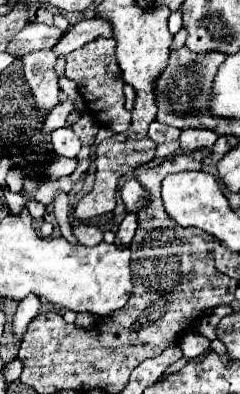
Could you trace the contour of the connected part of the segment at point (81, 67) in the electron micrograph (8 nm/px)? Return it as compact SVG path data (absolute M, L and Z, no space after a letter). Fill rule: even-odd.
M98 38L94 42L84 44L82 48L70 52L66 64L66 76L78 84L78 92L84 96L88 112L98 120L98 124L114 130L115 133L126 132L131 123L131 112L125 108L122 94L122 72L116 59L116 41L113 38Z

